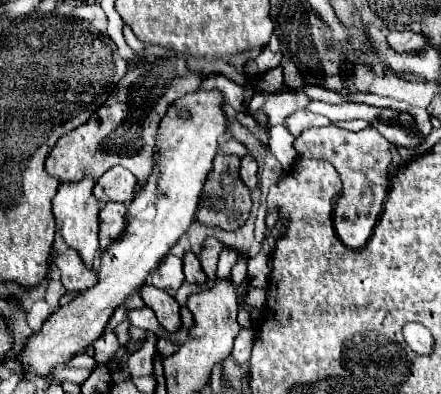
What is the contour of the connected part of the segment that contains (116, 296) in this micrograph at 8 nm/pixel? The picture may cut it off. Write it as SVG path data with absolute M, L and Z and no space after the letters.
M197 90L183 96L167 110L157 132L153 178L139 188L133 204L127 206L127 226L121 238L101 254L97 270L99 282L93 290L85 290L85 294L73 298L67 306L61 306L39 332L29 336L17 358L23 366L23 376L33 374L45 378L55 370L55 366L69 362L103 336L115 308L125 304L125 300L145 284L161 258L169 254L173 244L195 220L199 194L217 154L217 138L225 134L225 128L227 116L223 96L219 92Z

